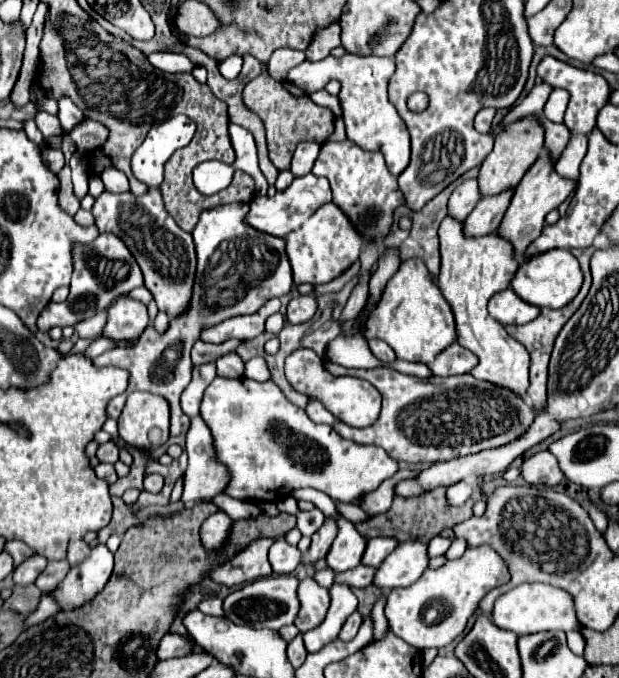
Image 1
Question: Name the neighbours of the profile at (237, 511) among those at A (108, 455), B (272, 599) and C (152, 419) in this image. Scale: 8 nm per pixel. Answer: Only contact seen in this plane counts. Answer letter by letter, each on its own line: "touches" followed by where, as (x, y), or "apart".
A: apart
B: apart
C: apart

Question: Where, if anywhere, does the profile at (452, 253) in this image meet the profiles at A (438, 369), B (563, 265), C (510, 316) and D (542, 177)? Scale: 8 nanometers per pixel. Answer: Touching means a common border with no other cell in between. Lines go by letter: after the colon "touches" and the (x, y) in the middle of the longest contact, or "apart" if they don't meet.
A: touches (472, 352)
B: touches (515, 274)
C: touches (489, 312)
D: touches (510, 242)

